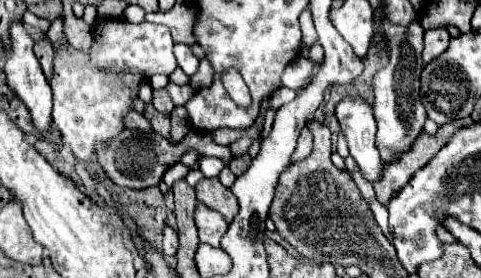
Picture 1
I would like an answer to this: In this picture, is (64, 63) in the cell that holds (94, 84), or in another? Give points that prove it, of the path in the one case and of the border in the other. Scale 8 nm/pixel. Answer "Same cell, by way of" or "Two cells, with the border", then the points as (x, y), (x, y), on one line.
Same cell, by way of (82, 69)

